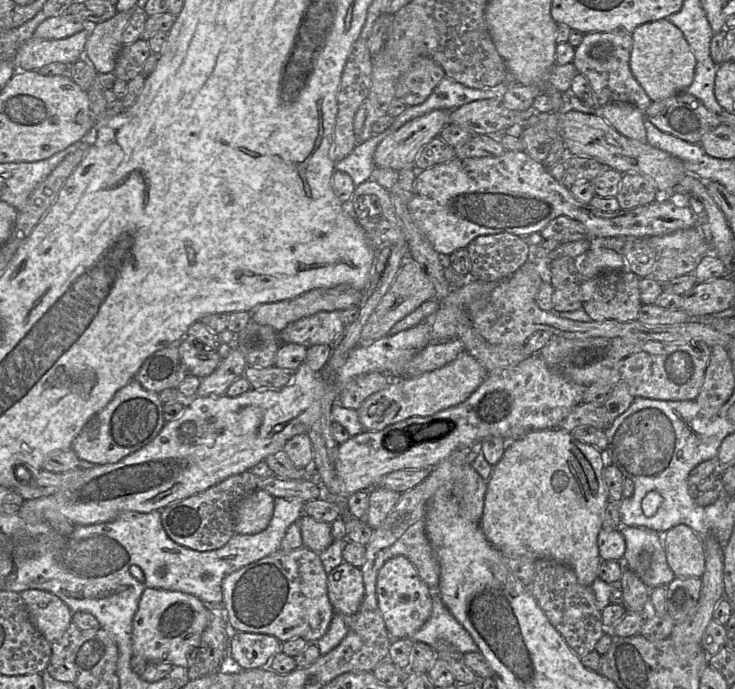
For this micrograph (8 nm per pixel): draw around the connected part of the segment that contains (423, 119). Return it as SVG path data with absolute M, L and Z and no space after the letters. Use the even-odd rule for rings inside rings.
M434 110L417 117L400 127L397 131L383 139L374 153L375 168L389 168L395 171L413 167L422 149L449 124L451 111Z

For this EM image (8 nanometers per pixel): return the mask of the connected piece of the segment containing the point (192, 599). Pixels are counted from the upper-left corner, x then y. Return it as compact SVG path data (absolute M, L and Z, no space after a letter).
M146 589L133 618L132 650L148 663L166 662L173 667L189 668L189 654L200 644L207 625L210 606L193 595L178 591Z

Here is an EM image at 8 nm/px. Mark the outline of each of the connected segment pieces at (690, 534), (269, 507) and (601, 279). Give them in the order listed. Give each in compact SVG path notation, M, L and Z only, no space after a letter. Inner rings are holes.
M679 524L663 534L669 567L676 577L698 577L705 570L705 550L700 537L687 525Z
M257 489L243 497L235 509L235 534L256 534L266 529L274 509L274 497Z
M626 270L609 271L594 278L580 281L582 307L592 321L635 321L642 306L639 294L639 277Z

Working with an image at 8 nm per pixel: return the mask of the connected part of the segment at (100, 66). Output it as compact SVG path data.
M117 12L112 18L95 25L87 40L84 56L98 73L114 72L118 53L123 46L122 34L132 12Z

